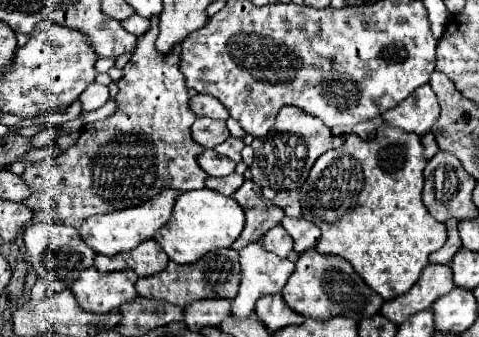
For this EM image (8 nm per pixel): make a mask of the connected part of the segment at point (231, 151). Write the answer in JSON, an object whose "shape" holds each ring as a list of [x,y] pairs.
{"shape":[[[231,137],[231,139],[227,139],[223,145],[217,145],[215,151],[217,151],[219,155],[225,155],[225,157],[233,159],[235,163],[239,163],[239,161],[241,161],[241,149],[243,149],[243,147],[245,147],[243,139]]]}

